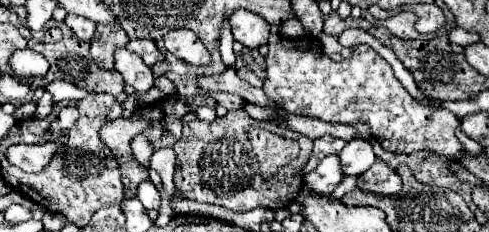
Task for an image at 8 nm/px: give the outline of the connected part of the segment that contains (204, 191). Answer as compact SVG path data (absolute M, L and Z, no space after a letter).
M195 119L195 121L183 125L183 135L173 147L175 157L177 157L177 163L175 163L175 187L177 187L177 191L181 195L185 195L187 199L223 205L231 211L251 211L257 207L265 207L265 209L273 209L273 211L285 209L297 195L297 185L299 185L297 169L301 169L303 163L309 159L309 153L313 149L313 141L274 123L256 120L256 125L283 138L297 141L301 145L299 157L293 163L281 167L279 173L275 173L273 177L263 179L253 149L225 149L219 145L217 135L203 139L201 121Z

